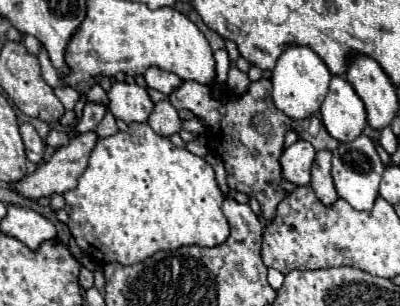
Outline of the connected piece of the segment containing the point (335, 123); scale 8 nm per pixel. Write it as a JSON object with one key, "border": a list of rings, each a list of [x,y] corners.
{"border":[[[340,76],[332,78],[320,114],[330,136],[334,136],[340,142],[356,140],[366,128],[364,102],[354,92],[350,82]]]}

